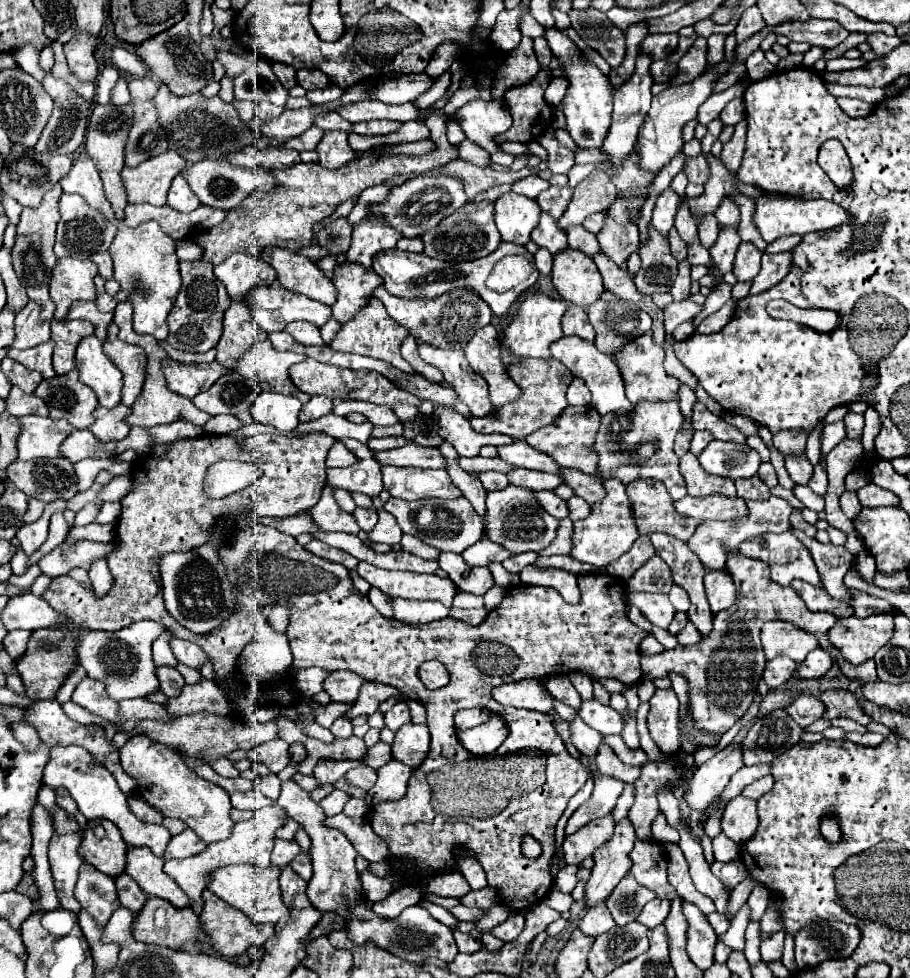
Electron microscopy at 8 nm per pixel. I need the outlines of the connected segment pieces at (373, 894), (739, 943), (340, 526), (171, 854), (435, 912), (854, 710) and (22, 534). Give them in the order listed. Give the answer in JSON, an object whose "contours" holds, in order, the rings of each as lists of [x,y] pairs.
{"contours":[[[[363,870],[361,884],[363,884],[363,890],[365,890],[365,896],[367,896],[369,904],[381,902],[381,900],[385,900],[393,892],[393,886],[385,878],[373,876],[369,870]]],[[[747,904],[743,906],[743,912],[745,912],[745,914],[735,916],[735,918],[731,920],[729,930],[727,930],[725,934],[721,934],[721,942],[729,944],[733,950],[743,950],[743,946],[745,946],[745,928],[747,928],[747,924],[749,924],[749,920],[747,920],[747,916],[749,916]]],[[[325,486],[319,502],[309,510],[311,520],[321,528],[323,532],[349,532],[349,534],[359,534],[359,526],[353,518],[353,514],[347,514],[339,510],[337,502],[333,500],[331,488]]],[[[185,828],[181,834],[173,836],[171,842],[167,844],[165,860],[169,860],[169,858],[189,858],[189,856],[203,852],[205,848],[207,848],[207,844],[191,828]]],[[[421,900],[419,904],[421,904],[423,908],[427,908],[427,910],[429,910],[429,914],[431,914],[435,920],[443,922],[443,924],[445,924],[445,926],[449,926],[451,930],[455,930],[455,928],[457,928],[459,920],[457,920],[449,910],[445,910],[445,908],[441,908],[441,906],[433,904],[433,902],[427,902],[427,900]]],[[[827,690],[821,694],[823,704],[827,706],[825,718],[851,718],[863,726],[871,722],[871,716],[861,708],[859,698],[849,690]]],[[[51,502],[47,504],[43,516],[33,522],[33,524],[25,524],[16,534],[16,538],[20,542],[20,546],[27,556],[33,554],[45,540],[47,540],[47,526],[49,526],[49,516],[53,512],[65,510],[65,504],[61,502]]]]}

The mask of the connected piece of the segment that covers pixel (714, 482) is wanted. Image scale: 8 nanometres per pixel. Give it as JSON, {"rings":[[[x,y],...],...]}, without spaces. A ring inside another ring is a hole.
{"rings":[[[687,452],[685,456],[679,458],[679,468],[681,468],[681,476],[685,478],[687,492],[691,496],[707,496],[707,494],[715,494],[715,492],[735,496],[733,480],[705,472],[701,468],[699,460],[691,452]]]}

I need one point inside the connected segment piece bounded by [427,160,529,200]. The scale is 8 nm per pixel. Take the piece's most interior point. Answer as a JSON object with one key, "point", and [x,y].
{"point":[475,179]}

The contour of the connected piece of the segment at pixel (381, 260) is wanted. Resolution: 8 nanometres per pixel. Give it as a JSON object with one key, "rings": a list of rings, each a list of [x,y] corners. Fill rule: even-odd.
{"rings":[[[501,242],[501,246],[485,258],[479,258],[473,262],[461,262],[461,264],[443,262],[443,260],[435,260],[435,258],[429,258],[423,254],[413,254],[413,252],[391,248],[391,250],[379,252],[379,256],[375,256],[373,268],[383,278],[385,290],[393,296],[435,298],[435,296],[449,292],[453,288],[471,288],[489,304],[489,308],[497,316],[505,316],[511,302],[523,290],[533,286],[535,280],[539,278],[533,254],[529,254],[525,246],[509,244],[509,242]]]}

